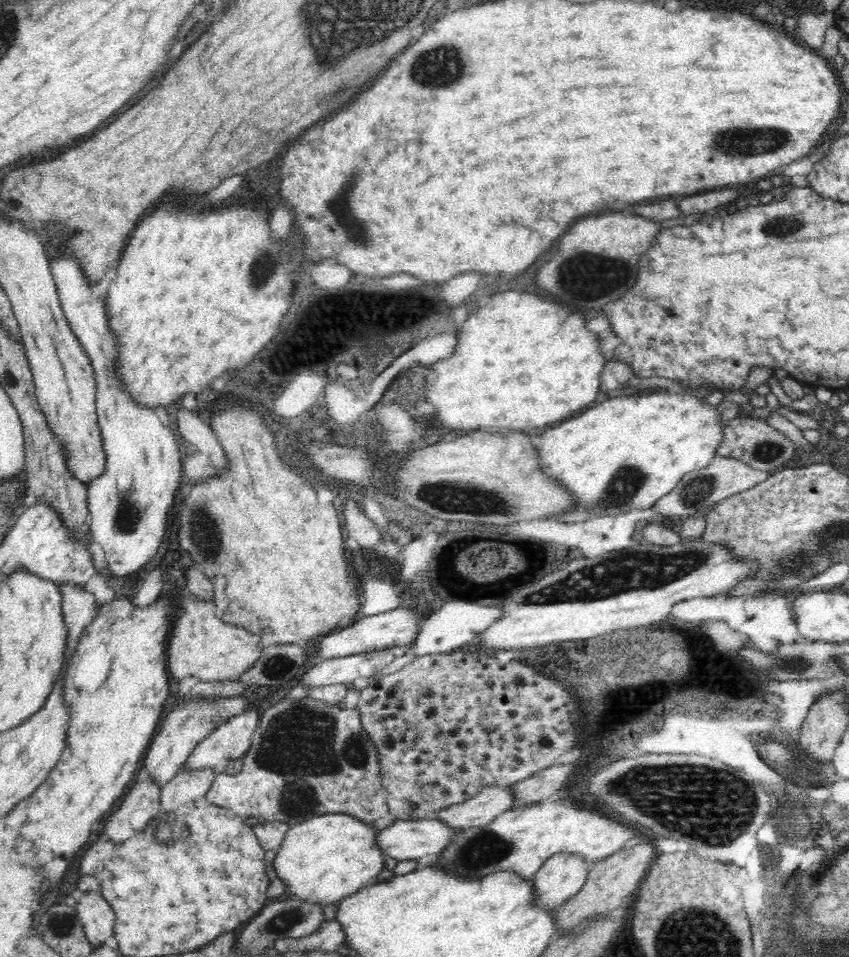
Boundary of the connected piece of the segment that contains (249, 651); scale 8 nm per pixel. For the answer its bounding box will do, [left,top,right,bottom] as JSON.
[167,587,264,682]

